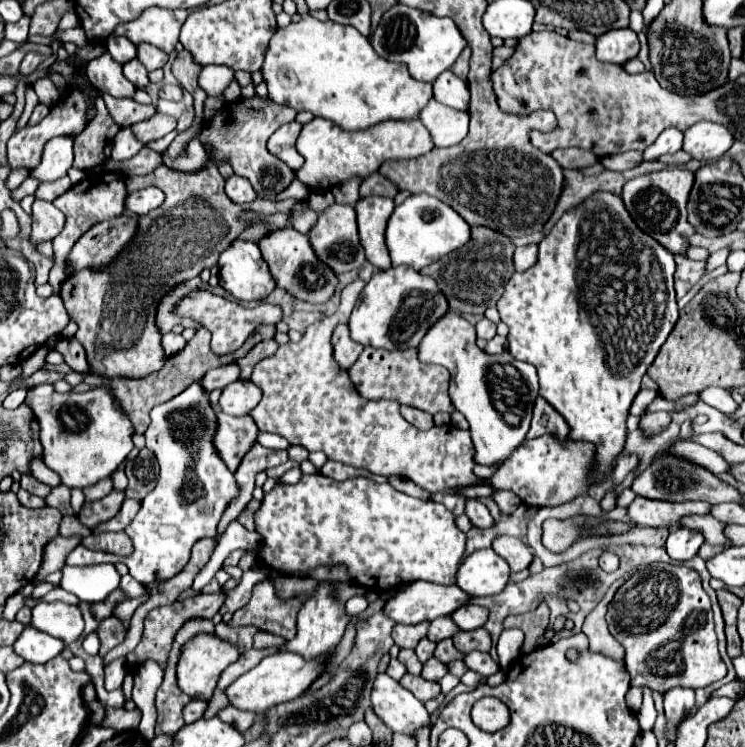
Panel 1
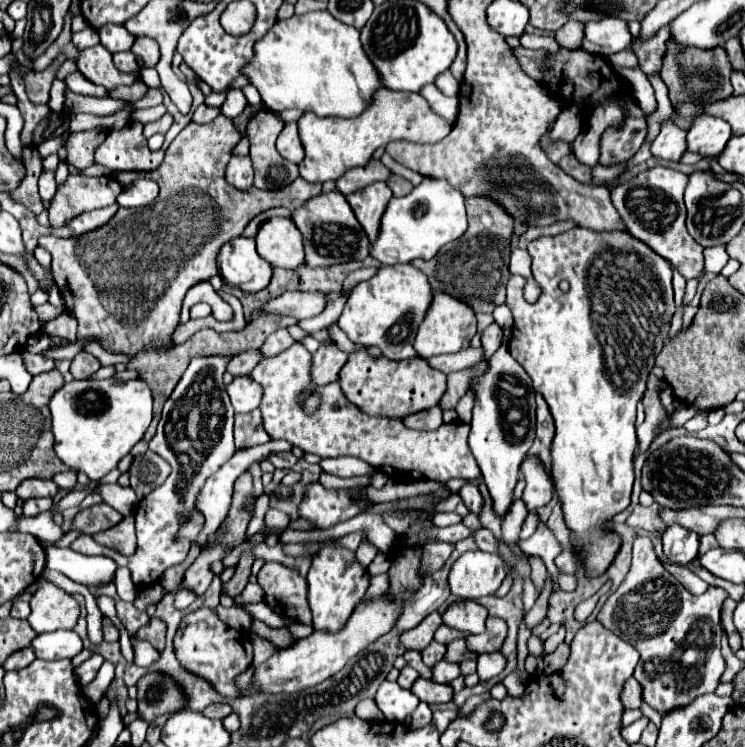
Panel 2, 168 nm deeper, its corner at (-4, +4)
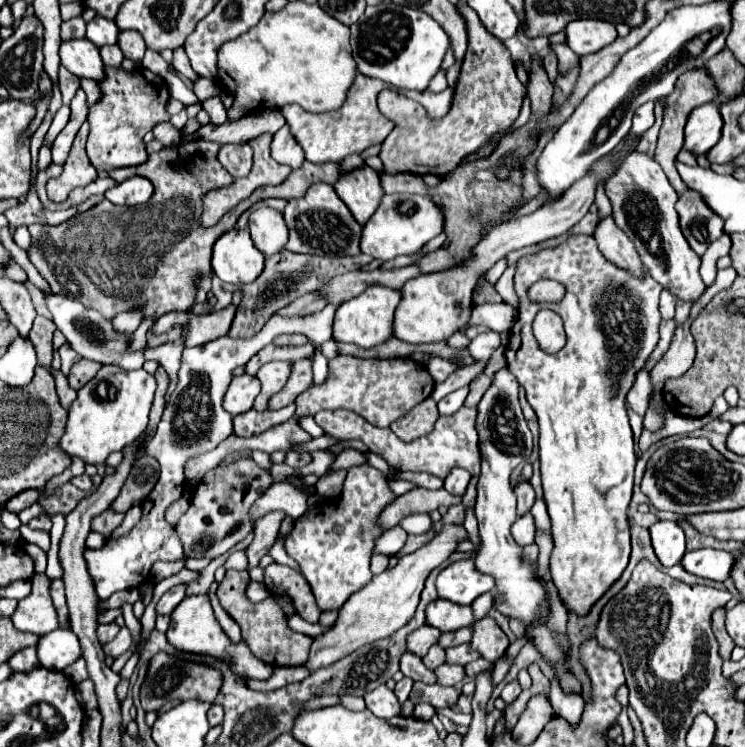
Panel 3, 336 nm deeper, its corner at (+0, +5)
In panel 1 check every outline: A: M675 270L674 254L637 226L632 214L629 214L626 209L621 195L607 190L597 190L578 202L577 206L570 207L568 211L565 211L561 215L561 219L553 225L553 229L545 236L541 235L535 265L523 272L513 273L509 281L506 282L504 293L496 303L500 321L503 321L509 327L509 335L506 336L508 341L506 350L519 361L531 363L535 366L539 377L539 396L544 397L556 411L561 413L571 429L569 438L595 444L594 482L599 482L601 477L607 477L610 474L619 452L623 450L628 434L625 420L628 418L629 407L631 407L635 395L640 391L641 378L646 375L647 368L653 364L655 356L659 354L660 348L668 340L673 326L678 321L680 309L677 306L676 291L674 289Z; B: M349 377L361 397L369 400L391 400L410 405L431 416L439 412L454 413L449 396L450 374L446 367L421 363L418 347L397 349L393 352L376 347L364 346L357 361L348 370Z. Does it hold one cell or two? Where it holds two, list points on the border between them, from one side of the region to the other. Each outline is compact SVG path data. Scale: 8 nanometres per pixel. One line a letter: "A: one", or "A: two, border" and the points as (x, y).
A: one
B: one

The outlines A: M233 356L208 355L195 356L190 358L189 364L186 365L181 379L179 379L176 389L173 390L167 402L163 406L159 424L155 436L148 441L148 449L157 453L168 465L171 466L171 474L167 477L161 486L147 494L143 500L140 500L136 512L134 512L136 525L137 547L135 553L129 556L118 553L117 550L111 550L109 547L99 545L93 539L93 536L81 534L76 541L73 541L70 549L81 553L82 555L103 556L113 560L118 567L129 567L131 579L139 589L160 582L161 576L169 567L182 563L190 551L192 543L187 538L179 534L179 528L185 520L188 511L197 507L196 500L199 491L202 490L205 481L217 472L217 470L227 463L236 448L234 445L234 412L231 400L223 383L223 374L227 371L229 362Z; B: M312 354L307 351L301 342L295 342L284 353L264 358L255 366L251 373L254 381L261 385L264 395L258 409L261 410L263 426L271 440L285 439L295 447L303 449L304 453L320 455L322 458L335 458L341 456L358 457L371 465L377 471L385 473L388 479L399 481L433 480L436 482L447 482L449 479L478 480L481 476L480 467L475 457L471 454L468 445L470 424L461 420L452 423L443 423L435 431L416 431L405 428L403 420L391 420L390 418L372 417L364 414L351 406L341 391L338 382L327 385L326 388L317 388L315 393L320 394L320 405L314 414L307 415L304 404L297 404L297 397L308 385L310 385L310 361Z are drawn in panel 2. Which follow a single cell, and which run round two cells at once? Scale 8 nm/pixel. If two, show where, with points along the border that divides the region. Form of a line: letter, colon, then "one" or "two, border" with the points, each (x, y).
A: one
B: one

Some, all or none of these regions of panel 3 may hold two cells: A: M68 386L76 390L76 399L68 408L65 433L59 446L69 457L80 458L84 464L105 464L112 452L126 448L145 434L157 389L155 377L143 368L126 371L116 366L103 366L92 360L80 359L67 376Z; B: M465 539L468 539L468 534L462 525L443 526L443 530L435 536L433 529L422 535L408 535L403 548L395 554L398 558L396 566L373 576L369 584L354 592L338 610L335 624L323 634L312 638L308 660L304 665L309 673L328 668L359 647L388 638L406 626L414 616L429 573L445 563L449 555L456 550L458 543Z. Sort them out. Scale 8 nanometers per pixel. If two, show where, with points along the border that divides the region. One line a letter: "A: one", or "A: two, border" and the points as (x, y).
A: two, border (102, 365), (90, 379), (76, 390)
B: two, border (434, 537), (426, 544), (410, 553), (406, 553), (398, 559)

